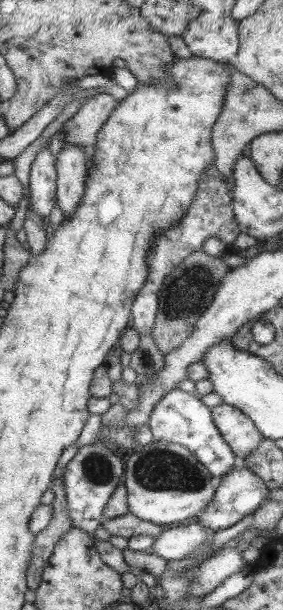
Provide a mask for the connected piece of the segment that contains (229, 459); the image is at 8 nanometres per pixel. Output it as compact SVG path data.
M180 388L168 391L151 410L148 417L153 438L157 441L179 443L191 451L199 463L205 465L213 477L221 478L227 475L237 465L237 460L229 445L224 441L219 428L212 418L212 409L207 407L195 393L189 393Z

